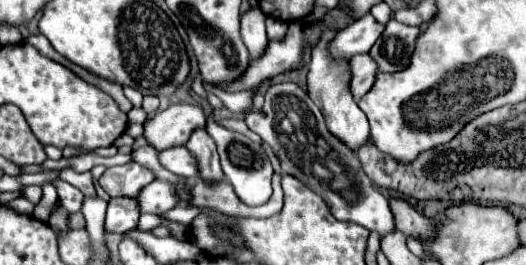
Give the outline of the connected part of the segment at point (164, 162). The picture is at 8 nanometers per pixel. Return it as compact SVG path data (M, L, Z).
M177 146L177 148L159 152L159 160L163 168L171 170L177 176L183 176L187 180L199 176L199 166L195 166L195 156L185 146Z

